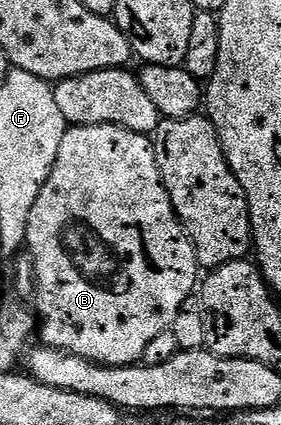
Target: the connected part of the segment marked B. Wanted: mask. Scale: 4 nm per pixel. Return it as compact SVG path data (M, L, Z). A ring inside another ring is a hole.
M77 124L68 127L65 138L61 138L61 147L57 150L57 162L53 162L53 170L37 202L33 202L33 210L29 210L25 252L32 268L35 269L33 308L37 313L37 336L43 339L40 341L48 348L80 356L85 360L91 360L94 364L103 364L106 368L129 368L138 365L145 354L145 346L149 346L149 342L153 342L157 334L165 334L171 330L173 318L177 318L177 310L185 306L185 302L196 291L201 280L195 247L191 245L187 231L180 224L171 205L167 188L163 185L152 137L141 132L125 130L116 124Z

